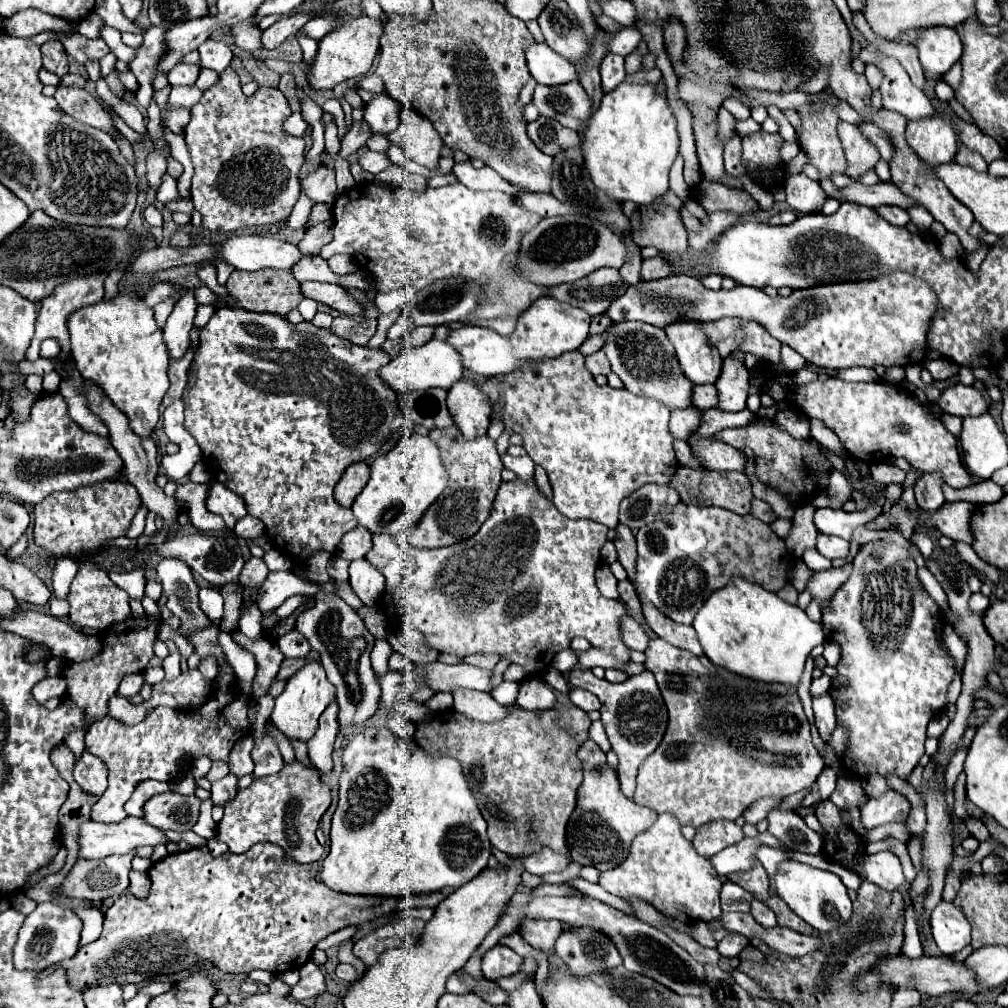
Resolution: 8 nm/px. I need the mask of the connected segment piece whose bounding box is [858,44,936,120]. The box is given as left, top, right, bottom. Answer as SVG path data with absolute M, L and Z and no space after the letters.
M868 44L868 48L864 48L858 58L864 64L876 64L884 72L880 92L886 110L896 110L906 116L906 120L924 120L936 114L932 102L910 82L908 72L894 58L882 54L874 44Z

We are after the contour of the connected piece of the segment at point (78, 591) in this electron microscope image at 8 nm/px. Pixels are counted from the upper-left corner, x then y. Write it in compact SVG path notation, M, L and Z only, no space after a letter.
M82 560L80 570L78 570L76 578L72 580L72 590L68 592L68 602L70 602L68 618L78 628L90 626L90 628L96 628L98 632L104 632L104 628L112 626L114 622L120 622L120 620L126 620L132 616L128 600L130 600L130 596L108 578L108 572L100 570L94 562Z

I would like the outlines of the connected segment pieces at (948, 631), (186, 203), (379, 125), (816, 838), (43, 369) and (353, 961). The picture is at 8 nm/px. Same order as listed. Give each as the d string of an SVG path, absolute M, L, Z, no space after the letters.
M950 624L944 626L944 644L948 646L950 654L956 660L957 667L962 671L966 660L966 644L962 642L962 638L954 632L954 628Z
M181 198L165 204L165 208L171 212L183 212L190 214L194 209L194 205L190 198Z
M378 94L370 104L364 106L364 120L368 122L372 134L390 134L398 128L400 104L386 94Z
M772 810L768 814L768 832L796 852L820 854L824 846L822 836L810 830L796 812Z
M38 358L36 362L24 360L24 364L20 364L20 370L22 370L24 374L38 374L38 376L44 376L44 374L52 372L52 370L54 370L54 366L52 366L52 360Z
M351 939L343 942L338 951L338 958L339 961L342 963L349 963L356 968L357 971L357 980L362 977L362 974L366 971L365 964L354 956L353 952L351 951L353 948L353 944L351 943Z

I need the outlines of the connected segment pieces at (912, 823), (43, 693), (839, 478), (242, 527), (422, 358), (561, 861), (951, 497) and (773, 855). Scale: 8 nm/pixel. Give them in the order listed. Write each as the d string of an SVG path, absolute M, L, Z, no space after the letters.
M912 808L912 812L910 812L910 816L908 816L906 824L910 826L910 832L912 832L912 834L922 836L924 820L926 820L926 816L924 816L924 808L922 808L922 810L920 810L920 808L918 808L918 810L916 810L916 808Z
M54 676L54 678L44 678L34 686L34 698L44 704L46 700L54 698L54 696L64 696L66 694L66 678L64 676Z
M834 468L832 474L830 474L830 486L828 486L828 490L834 492L832 498L836 498L836 500L830 502L830 508L842 508L842 504L852 498L852 496L850 496L852 488L850 488L846 476L844 476L840 470L836 470L836 468Z
M244 516L244 518L240 518L240 522L236 522L236 526L234 526L234 530L236 530L236 534L238 536L242 536L242 538L252 538L252 540L256 540L258 536L262 536L264 534L264 524L262 524L262 520L258 520L258 518L254 518L254 516Z
M430 340L420 348L402 350L396 358L392 358L386 366L378 370L378 376L394 392L408 394L414 390L428 390L428 388L450 390L450 386L462 378L462 370L464 368L460 364L460 356L450 344L440 342L440 340Z
M542 848L538 854L530 854L524 858L524 868L536 876L542 876L546 872L564 872L572 860L568 854L552 852L550 848Z
M992 480L976 482L968 488L964 488L964 490L954 490L948 484L942 484L942 486L944 486L942 490L944 490L944 496L946 496L946 502L966 500L966 502L972 502L972 504L992 504L992 502L998 502L1004 496L1002 486L994 484Z
M762 846L762 848L758 848L756 858L758 858L758 862L764 866L764 870L766 870L768 878L770 879L770 894L777 895L773 876L776 868L778 868L778 864L780 864L782 860L790 858L790 856L788 856L788 850L774 848L774 846Z

